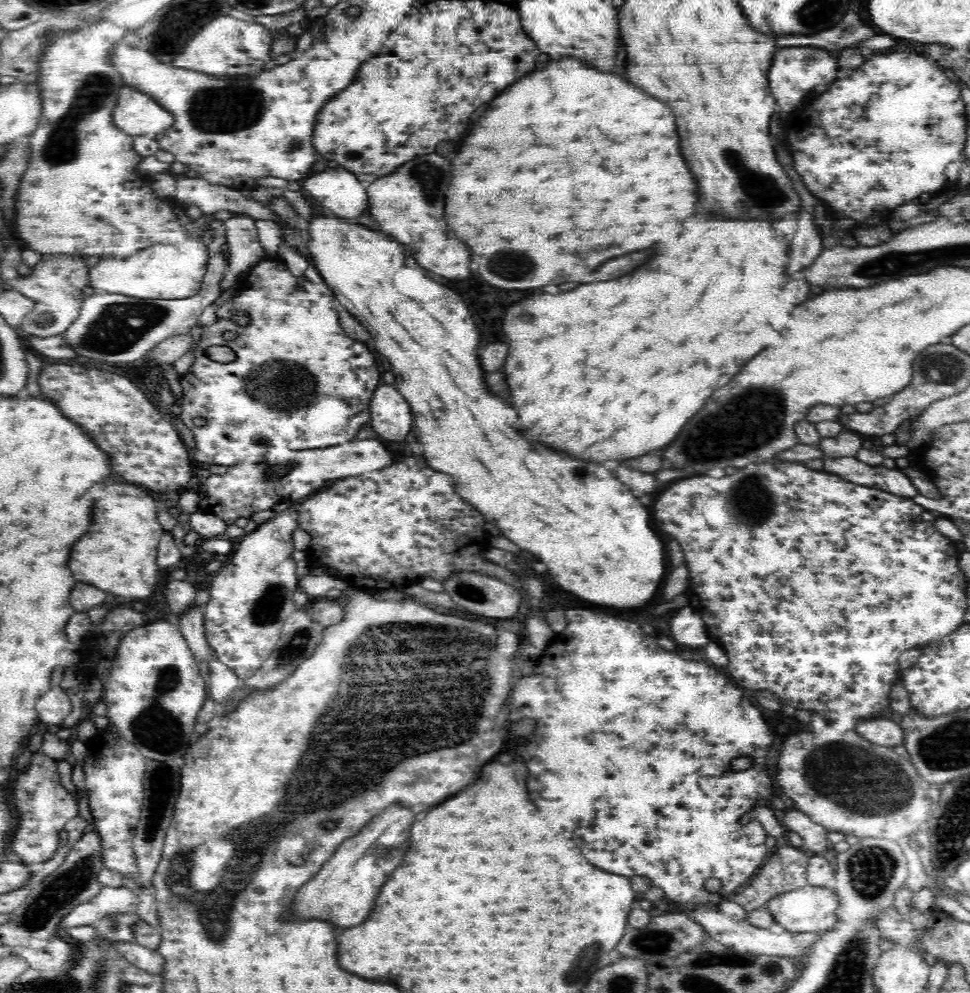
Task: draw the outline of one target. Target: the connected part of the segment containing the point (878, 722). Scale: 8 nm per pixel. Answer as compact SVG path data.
M877 716L867 719L858 723L855 731L866 740L885 747L893 748L903 744L903 728L891 718Z

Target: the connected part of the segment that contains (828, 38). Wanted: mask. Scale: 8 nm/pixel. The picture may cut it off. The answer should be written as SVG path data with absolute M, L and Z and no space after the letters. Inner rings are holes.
M849 11L839 26L829 28L814 36L793 36L792 34L778 36L776 45L780 47L818 47L834 53L843 48L858 47L864 40L872 38L874 34L876 32L870 26L866 26L860 16Z

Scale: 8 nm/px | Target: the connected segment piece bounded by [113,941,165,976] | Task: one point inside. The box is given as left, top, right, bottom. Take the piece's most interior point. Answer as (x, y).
(148, 960)

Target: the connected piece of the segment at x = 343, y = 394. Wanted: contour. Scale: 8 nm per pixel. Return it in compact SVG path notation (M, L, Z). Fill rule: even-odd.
M266 258L257 260L251 266L246 272L245 281L241 284L238 294L231 300L224 301L217 309L217 319L214 324L202 327L200 340L193 351L194 362L188 372L179 380L183 390L182 414L179 417L192 432L194 442L196 443L195 450L193 450L193 460L197 460L197 462L229 467L240 462L282 464L282 462L286 462L286 458L290 458L290 454L294 454L294 450L326 448L326 446L336 446L354 441L358 431L362 430L362 426L370 420L370 400L374 390L376 390L376 386L380 384L380 372L376 370L376 360L374 360L372 352L364 344L354 342L352 338L348 338L344 334L344 330L340 328L340 310L344 310L344 308L340 306L340 302L336 300L336 296L328 288L324 290L324 286L318 286L307 279L306 281L300 281L300 279L292 275L287 266L283 268L282 265L279 265L282 263L283 261L279 259ZM236 312L245 312L249 316L248 324L242 326L233 322L232 314L236 314ZM229 329L237 334L237 339L231 342L222 337L223 332ZM210 346L231 346L232 352L236 356L235 360L231 362L217 362L210 359L206 355L206 350ZM194 418L203 418L206 420L206 425L194 425Z

